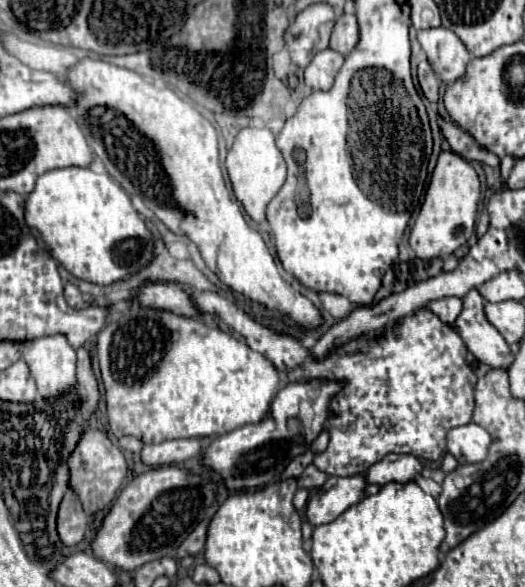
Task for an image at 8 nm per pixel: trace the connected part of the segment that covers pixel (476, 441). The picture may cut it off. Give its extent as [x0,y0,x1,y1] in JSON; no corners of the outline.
[447,422,489,464]

